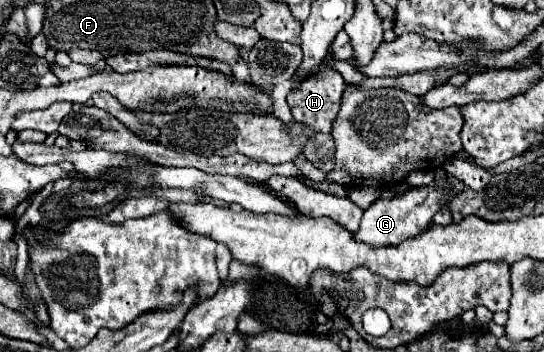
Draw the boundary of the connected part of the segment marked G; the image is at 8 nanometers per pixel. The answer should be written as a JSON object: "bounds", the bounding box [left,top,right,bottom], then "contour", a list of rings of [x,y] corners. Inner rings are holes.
{"bounds":[351,183,449,247],"contour":[[[435,183],[429,187],[421,187],[421,189],[411,189],[407,193],[403,193],[401,197],[393,197],[389,199],[379,199],[375,201],[369,209],[365,209],[363,219],[359,223],[359,231],[351,233],[353,239],[359,239],[361,243],[369,243],[371,247],[393,247],[399,245],[405,237],[409,235],[419,235],[419,231],[423,231],[423,227],[431,225],[431,217],[439,211],[441,203],[449,191],[449,183],[443,185],[443,189],[435,189]]]}

